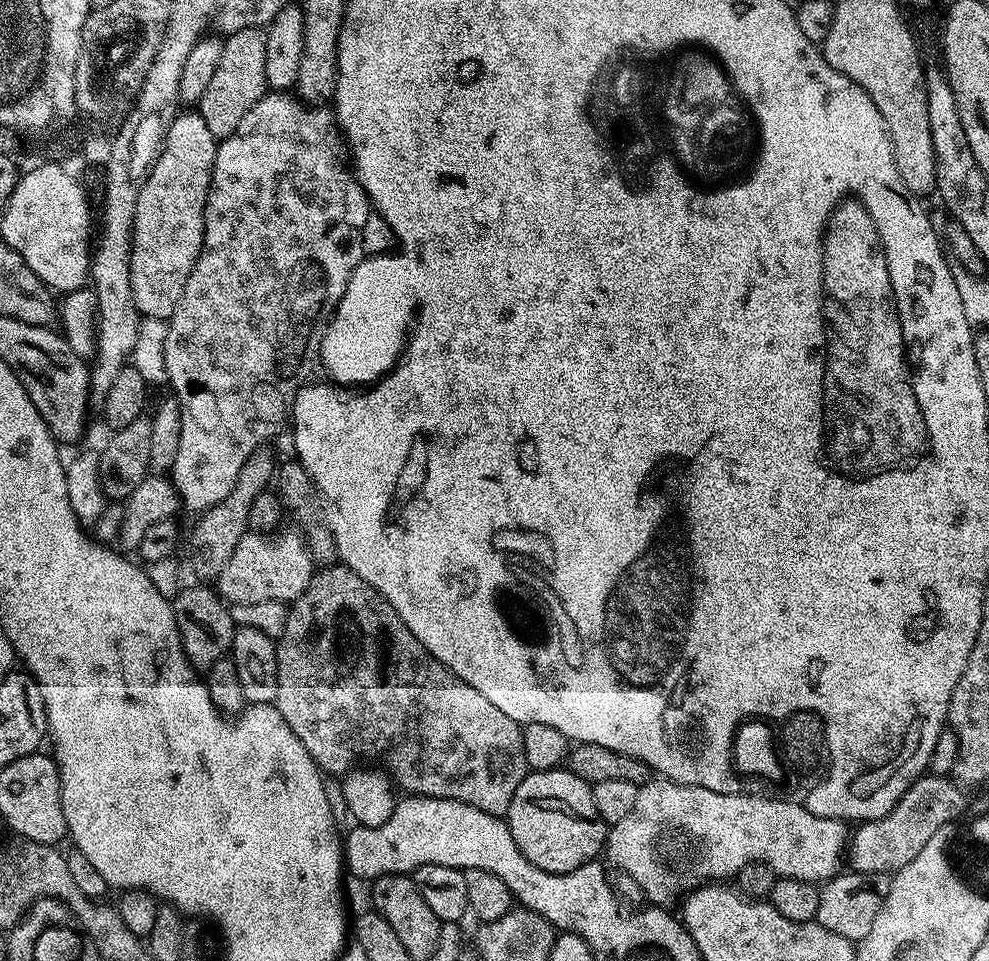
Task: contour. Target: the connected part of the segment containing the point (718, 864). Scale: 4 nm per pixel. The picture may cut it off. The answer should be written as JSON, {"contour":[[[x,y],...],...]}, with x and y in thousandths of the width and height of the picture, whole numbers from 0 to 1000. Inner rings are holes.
{"contour":[[[660,810],[653,816],[646,817],[643,821],[643,829],[641,830],[641,839],[637,842],[637,847],[633,847],[633,851],[629,851],[629,855],[618,858],[615,863],[615,872],[613,875],[613,892],[614,898],[620,899],[623,903],[628,903],[653,931],[656,932],[658,940],[663,943],[679,943],[679,941],[689,935],[693,930],[701,928],[704,924],[711,924],[713,920],[721,918],[732,918],[743,913],[746,905],[750,905],[750,901],[754,901],[758,897],[770,897],[775,901],[779,901],[785,906],[786,913],[807,914],[808,916],[819,916],[822,918],[836,918],[850,906],[851,896],[855,891],[855,879],[859,873],[859,866],[852,853],[840,853],[839,851],[831,851],[824,849],[819,843],[813,841],[812,836],[806,835],[801,830],[786,830],[784,827],[776,826],[749,826],[723,824],[722,822],[714,822],[710,818],[694,818],[687,816],[680,812],[670,810]]]}

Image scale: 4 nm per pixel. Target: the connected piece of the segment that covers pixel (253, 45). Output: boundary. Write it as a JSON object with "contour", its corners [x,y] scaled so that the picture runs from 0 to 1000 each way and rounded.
{"contour":[[[266,28],[241,31],[226,42],[224,60],[220,63],[220,73],[216,81],[212,81],[212,89],[208,89],[208,98],[204,98],[200,116],[208,127],[212,139],[224,147],[237,135],[245,123],[249,123],[253,110],[257,110],[272,95],[269,85],[269,40],[270,32]]]}

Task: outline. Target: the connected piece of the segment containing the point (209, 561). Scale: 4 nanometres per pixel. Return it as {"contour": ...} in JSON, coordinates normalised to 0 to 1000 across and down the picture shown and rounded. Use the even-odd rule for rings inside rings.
{"contour":[[[274,465],[263,466],[249,479],[241,493],[241,502],[237,502],[237,510],[224,518],[214,529],[201,538],[198,550],[194,554],[194,574],[198,580],[194,583],[194,591],[198,594],[197,602],[202,606],[221,605],[224,593],[229,593],[229,585],[233,585],[233,576],[237,576],[237,568],[252,553],[253,525],[261,514],[265,514],[276,503],[281,490],[281,479],[275,476]]]}

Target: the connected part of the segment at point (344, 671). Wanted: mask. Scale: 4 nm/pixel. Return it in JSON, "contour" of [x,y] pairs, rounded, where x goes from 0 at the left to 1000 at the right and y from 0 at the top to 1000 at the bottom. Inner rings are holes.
{"contour":[[[347,589],[325,590],[316,598],[315,605],[309,610],[307,617],[301,623],[294,625],[289,651],[282,665],[285,668],[280,669],[279,672],[281,722],[277,732],[285,743],[285,747],[289,747],[289,755],[293,755],[293,760],[297,760],[297,764],[301,764],[305,776],[309,776],[313,789],[317,789],[325,804],[331,805],[333,809],[336,806],[344,810],[357,802],[359,795],[356,794],[359,791],[388,791],[389,797],[387,796],[387,798],[390,800],[391,806],[395,809],[399,819],[405,825],[415,828],[455,830],[463,835],[471,835],[483,843],[494,845],[504,850],[509,850],[513,846],[516,830],[520,830],[520,822],[524,822],[528,810],[536,802],[530,784],[528,754],[520,747],[508,743],[508,739],[504,739],[504,735],[495,732],[489,723],[483,722],[483,718],[479,718],[479,714],[467,710],[467,706],[463,706],[451,692],[443,689],[443,685],[439,685],[439,681],[435,681],[435,676],[431,676],[431,672],[427,672],[427,668],[423,668],[423,664],[419,664],[419,660],[411,651],[411,647],[406,647],[402,635],[398,635],[398,631],[394,631],[392,623],[382,614],[373,610],[366,601],[362,601],[362,597],[358,597],[358,593]]]}

